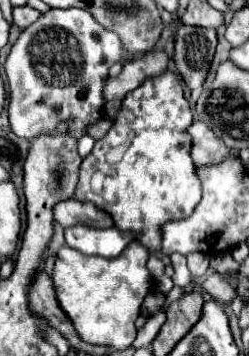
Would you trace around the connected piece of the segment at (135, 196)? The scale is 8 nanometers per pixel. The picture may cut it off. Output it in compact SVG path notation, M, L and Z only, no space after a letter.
M171 71L149 77L143 81L143 85L125 95L113 127L103 139L95 141L93 151L83 159L75 199L91 201L99 209L111 213L111 217L115 217L117 229L139 233L139 243L151 253L159 253L159 245L163 243L163 225L189 217L201 199L201 183L195 175L195 165L189 155L191 137L187 133L187 127L191 123L193 113L185 99L179 77Z

